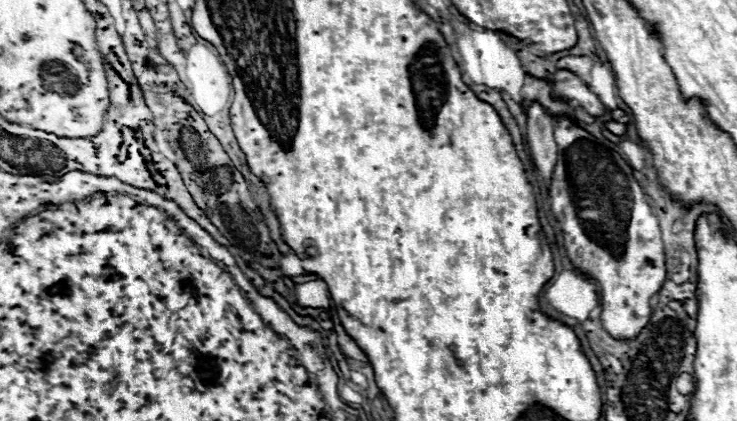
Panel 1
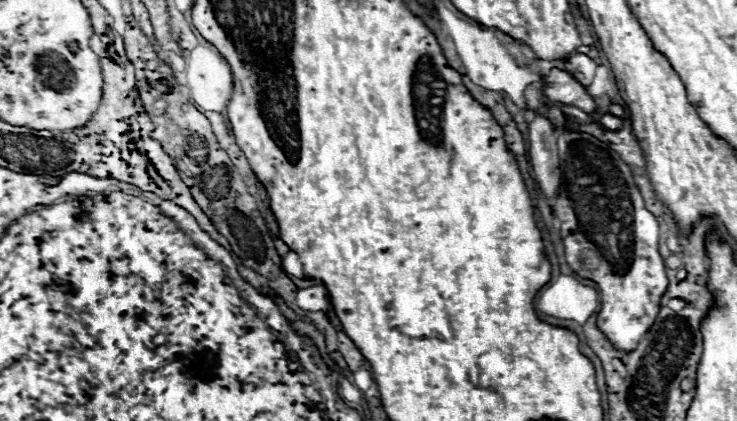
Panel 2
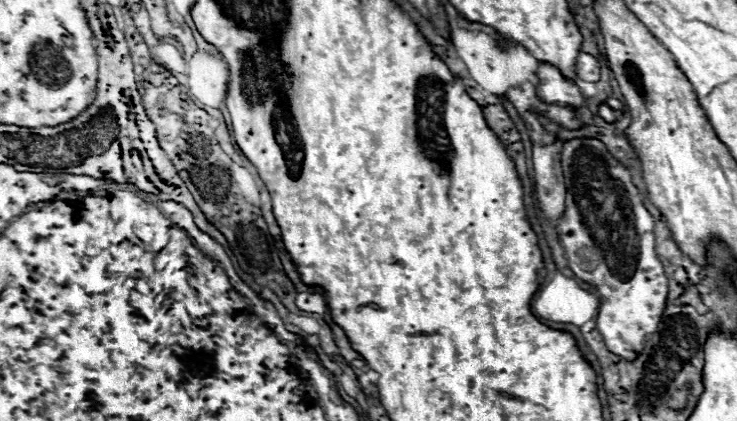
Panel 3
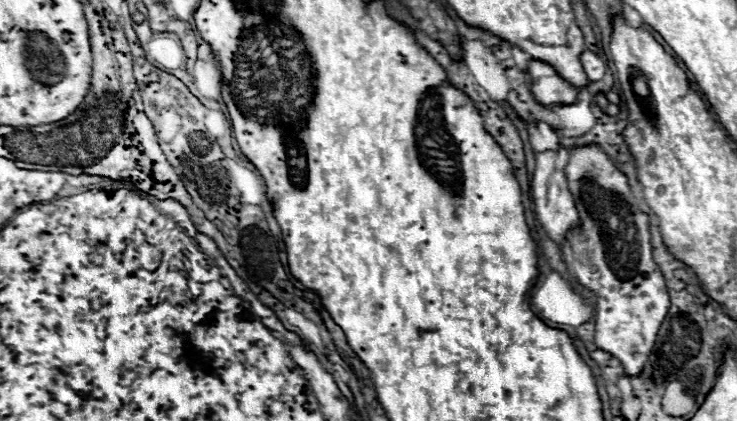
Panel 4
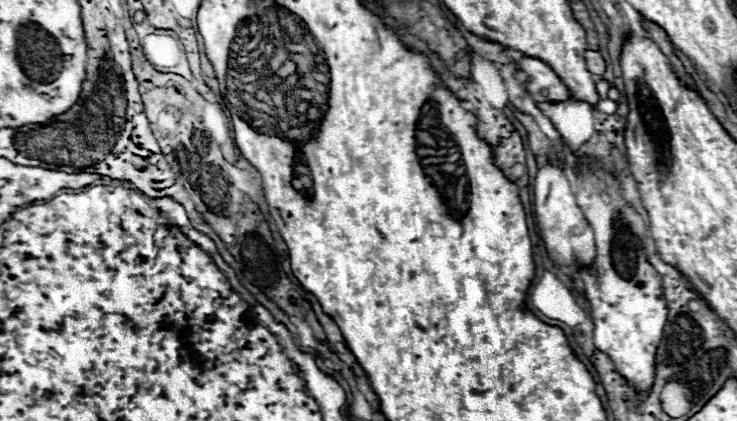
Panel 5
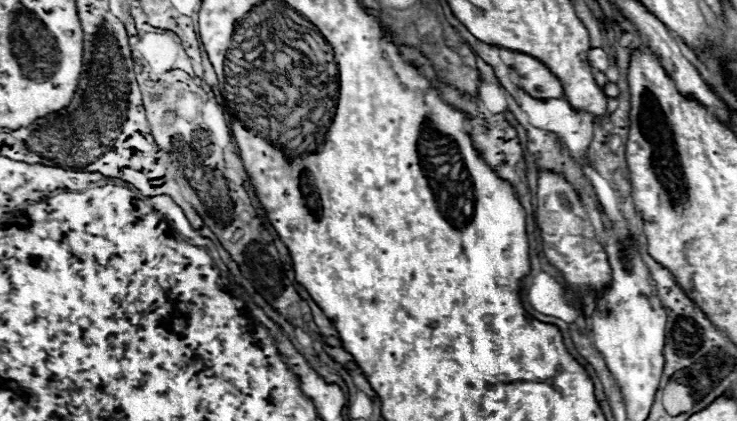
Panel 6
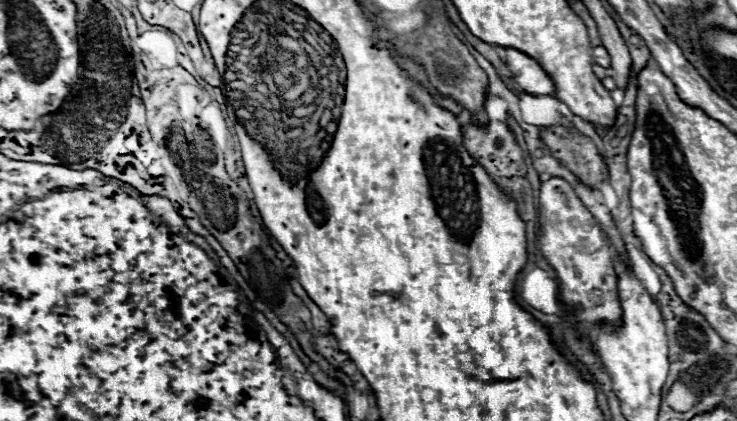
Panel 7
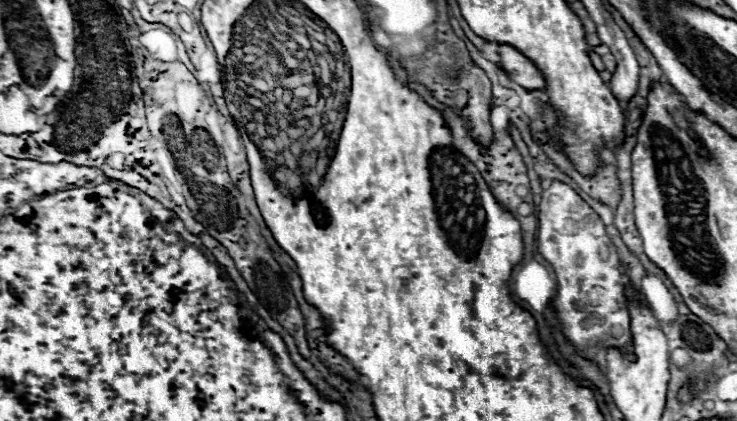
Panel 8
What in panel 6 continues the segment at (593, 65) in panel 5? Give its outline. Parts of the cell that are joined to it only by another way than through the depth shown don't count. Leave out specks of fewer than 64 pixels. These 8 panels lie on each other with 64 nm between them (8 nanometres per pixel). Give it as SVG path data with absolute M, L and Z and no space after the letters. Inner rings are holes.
M592 48L592 50L588 52L588 60L590 60L590 64L592 64L594 68L598 68L598 70L604 70L604 68L610 66L608 54L606 54L602 48Z

